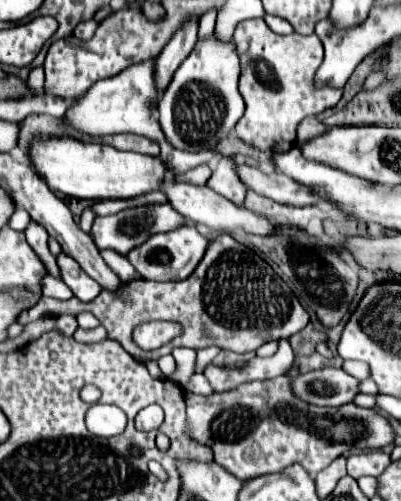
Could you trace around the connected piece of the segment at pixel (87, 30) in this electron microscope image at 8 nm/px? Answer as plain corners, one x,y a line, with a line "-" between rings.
93,19
81,22
74,29
73,35
77,38
87,41
93,37
98,25
99,23

